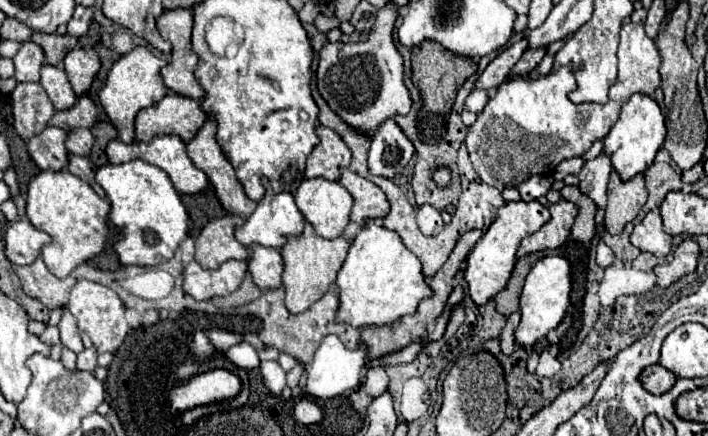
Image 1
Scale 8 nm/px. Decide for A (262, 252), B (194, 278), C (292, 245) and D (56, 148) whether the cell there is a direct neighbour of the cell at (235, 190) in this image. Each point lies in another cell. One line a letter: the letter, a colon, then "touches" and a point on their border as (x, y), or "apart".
A: apart
B: apart
C: apart
D: apart

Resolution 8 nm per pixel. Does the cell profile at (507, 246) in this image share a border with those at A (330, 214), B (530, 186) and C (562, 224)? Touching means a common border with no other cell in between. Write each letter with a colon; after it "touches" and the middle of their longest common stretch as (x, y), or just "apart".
A: apart
B: touches (528, 201)
C: touches (534, 232)

